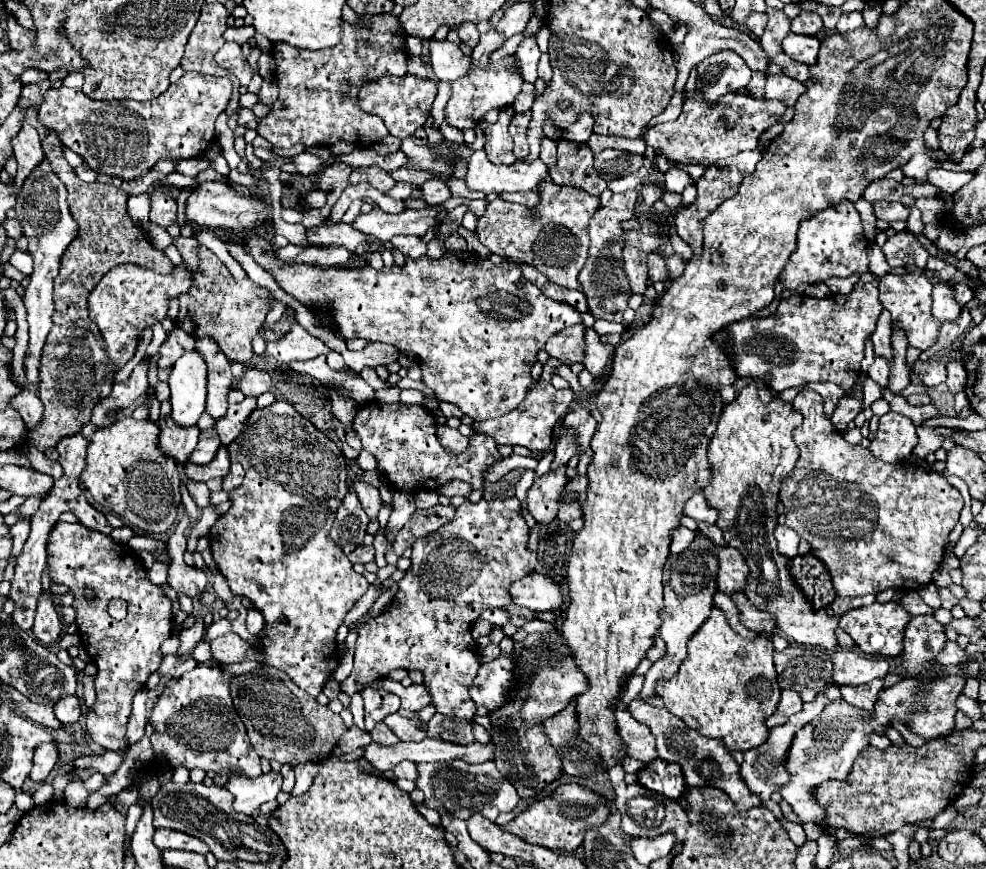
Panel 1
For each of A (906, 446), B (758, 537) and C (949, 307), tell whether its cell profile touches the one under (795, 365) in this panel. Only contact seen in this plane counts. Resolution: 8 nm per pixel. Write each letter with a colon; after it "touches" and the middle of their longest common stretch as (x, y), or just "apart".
A: apart
B: touches (757, 380)
C: apart

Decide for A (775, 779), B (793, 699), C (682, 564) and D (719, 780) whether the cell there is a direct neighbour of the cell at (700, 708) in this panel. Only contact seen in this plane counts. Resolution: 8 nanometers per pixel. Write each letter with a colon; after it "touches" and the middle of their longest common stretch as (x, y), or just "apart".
A: touches (759, 745)
B: touches (775, 710)
C: touches (686, 651)
D: touches (697, 731)

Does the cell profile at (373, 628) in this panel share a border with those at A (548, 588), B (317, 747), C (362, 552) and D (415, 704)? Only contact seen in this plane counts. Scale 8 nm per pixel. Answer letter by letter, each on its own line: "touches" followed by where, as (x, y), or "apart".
A: touches (516, 581)
B: apart
C: apart
D: touches (426, 692)

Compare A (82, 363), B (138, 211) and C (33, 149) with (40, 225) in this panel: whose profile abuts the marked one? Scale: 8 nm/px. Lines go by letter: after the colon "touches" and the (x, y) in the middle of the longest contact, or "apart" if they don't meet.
A: touches (60, 260)
B: apart
C: touches (31, 172)

